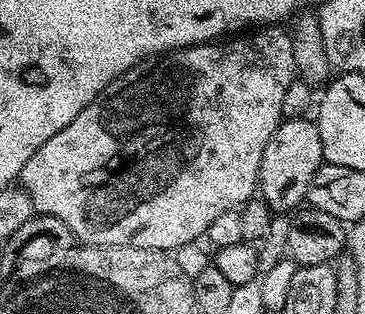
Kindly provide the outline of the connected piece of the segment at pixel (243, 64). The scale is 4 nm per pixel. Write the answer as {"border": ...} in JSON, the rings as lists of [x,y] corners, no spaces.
{"border":[[[280,24],[256,28],[231,40],[203,42],[201,46],[188,46],[184,50],[170,50],[157,54],[154,58],[146,58],[111,82],[89,106],[82,108],[82,112],[74,116],[74,120],[70,120],[70,124],[66,124],[66,128],[62,128],[62,132],[50,136],[50,140],[46,140],[46,144],[42,144],[42,148],[38,148],[38,152],[34,152],[30,160],[26,160],[18,179],[19,185],[23,186],[30,196],[33,211],[37,215],[49,214],[62,220],[62,224],[70,228],[77,243],[86,246],[131,244],[138,248],[154,248],[169,252],[191,247],[195,243],[192,242],[195,238],[203,239],[207,235],[210,223],[219,214],[227,210],[240,210],[244,203],[257,193],[262,152],[266,152],[270,136],[274,136],[281,124],[282,99],[286,97],[286,88],[290,88],[295,74],[292,36]]]}

